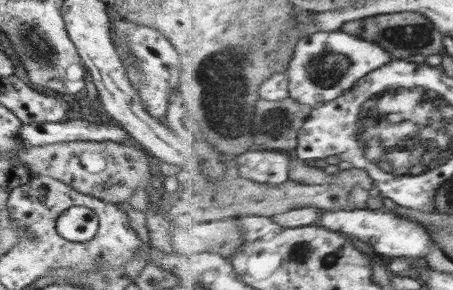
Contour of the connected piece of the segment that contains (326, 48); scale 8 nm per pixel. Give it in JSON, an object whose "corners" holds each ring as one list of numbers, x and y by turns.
{"corners":[[320,31,315,35,301,37,295,57,288,71,291,80,291,99,315,109,339,99,353,89,358,81,391,63,395,55,387,49,365,39,357,39,343,31]]}

